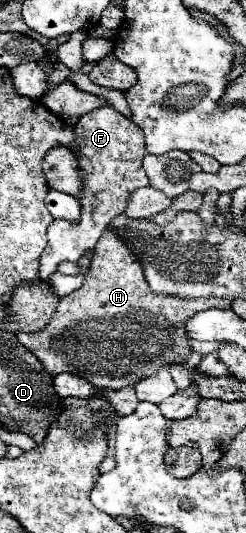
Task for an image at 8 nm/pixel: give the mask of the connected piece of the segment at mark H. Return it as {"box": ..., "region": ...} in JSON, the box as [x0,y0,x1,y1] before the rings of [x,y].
{"box":[18,230,230,390],"region":[[[106,230],[100,240],[94,246],[94,256],[90,264],[90,274],[84,282],[84,286],[76,292],[70,292],[62,296],[58,310],[54,312],[52,320],[44,330],[32,332],[32,334],[18,334],[18,340],[42,362],[44,370],[48,374],[74,374],[84,380],[88,380],[94,386],[120,390],[124,386],[136,386],[140,380],[154,376],[162,368],[170,368],[172,362],[180,362],[184,354],[192,354],[192,344],[188,338],[188,332],[184,330],[184,322],[192,314],[198,314],[202,310],[210,308],[230,308],[230,300],[222,298],[194,298],[194,300],[182,300],[174,296],[154,294],[148,288],[148,282],[144,280],[144,272],[140,268],[140,262],[134,258],[134,254],[120,242],[118,236],[114,236],[110,230]]]}

